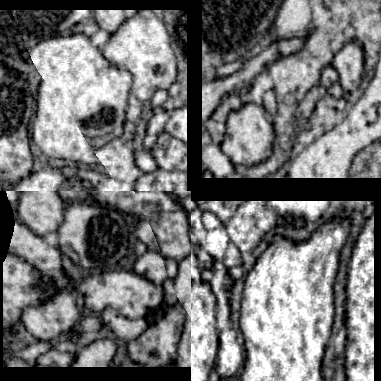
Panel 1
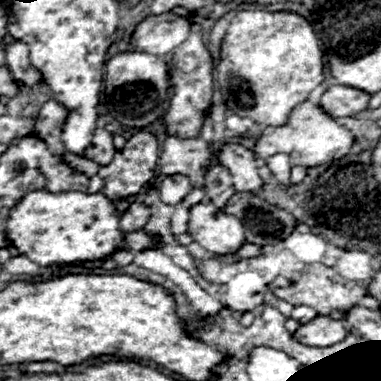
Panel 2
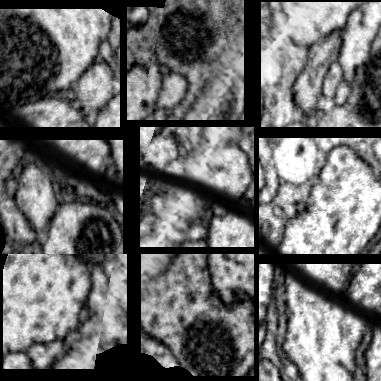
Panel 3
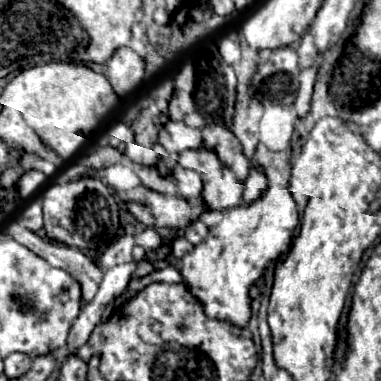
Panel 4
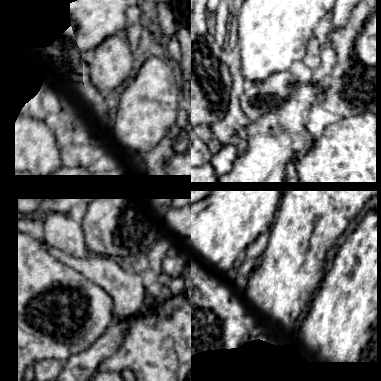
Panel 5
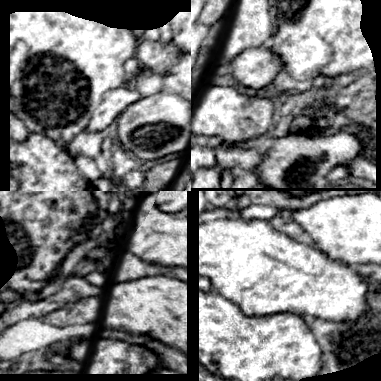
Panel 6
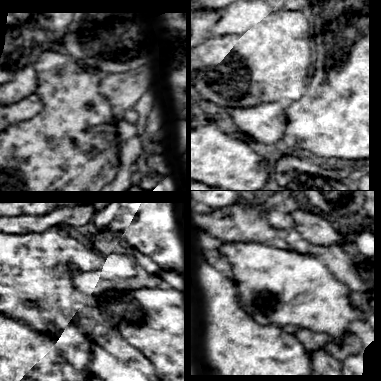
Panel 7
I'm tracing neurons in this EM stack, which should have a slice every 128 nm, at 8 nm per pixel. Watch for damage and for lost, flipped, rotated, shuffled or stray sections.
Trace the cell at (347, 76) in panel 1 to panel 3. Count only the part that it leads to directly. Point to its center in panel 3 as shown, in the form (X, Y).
(362, 26)

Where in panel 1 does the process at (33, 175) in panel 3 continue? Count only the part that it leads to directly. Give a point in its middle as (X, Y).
(40, 207)

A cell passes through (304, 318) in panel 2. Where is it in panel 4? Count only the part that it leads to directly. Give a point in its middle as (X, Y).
(307, 52)

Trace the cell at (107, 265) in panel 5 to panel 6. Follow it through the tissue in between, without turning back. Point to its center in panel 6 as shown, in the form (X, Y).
(88, 145)

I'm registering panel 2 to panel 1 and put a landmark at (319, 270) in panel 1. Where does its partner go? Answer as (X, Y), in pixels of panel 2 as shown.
(126, 342)

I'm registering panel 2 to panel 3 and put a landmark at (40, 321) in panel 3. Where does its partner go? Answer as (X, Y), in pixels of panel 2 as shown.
(37, 54)

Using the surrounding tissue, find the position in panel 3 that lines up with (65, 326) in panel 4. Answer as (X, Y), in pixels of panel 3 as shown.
(64, 325)

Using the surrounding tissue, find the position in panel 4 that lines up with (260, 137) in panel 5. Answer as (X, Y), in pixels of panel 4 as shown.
(258, 137)

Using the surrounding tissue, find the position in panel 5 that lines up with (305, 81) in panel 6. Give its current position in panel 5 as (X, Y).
(138, 31)

